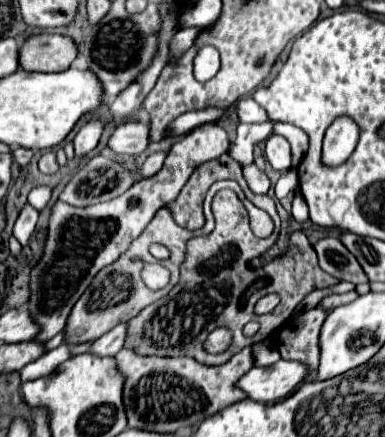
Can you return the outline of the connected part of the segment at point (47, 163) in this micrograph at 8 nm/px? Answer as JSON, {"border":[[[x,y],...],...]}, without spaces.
{"border":[[[47,152],[47,154],[43,154],[43,156],[39,158],[39,170],[41,170],[43,174],[55,174],[55,172],[59,170],[59,166],[57,166],[57,162],[55,162],[55,152]]]}

